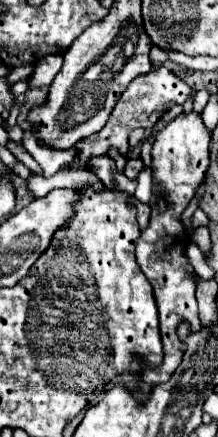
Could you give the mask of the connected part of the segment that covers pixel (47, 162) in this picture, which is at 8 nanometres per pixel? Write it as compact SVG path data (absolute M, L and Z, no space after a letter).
M24 130L22 146L24 146L24 148L28 150L28 154L42 166L44 176L52 176L52 174L56 174L62 166L72 164L74 156L78 154L76 148L70 148L70 150L52 150L52 148L40 146L38 140L36 140L36 136L32 134L32 130Z

